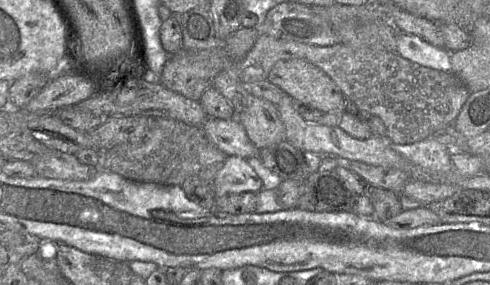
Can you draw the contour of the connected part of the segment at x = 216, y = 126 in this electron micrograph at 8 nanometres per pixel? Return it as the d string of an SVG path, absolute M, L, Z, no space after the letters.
M209 117L201 128L207 138L228 156L239 156L244 159L258 156L259 150L250 141L237 118Z

